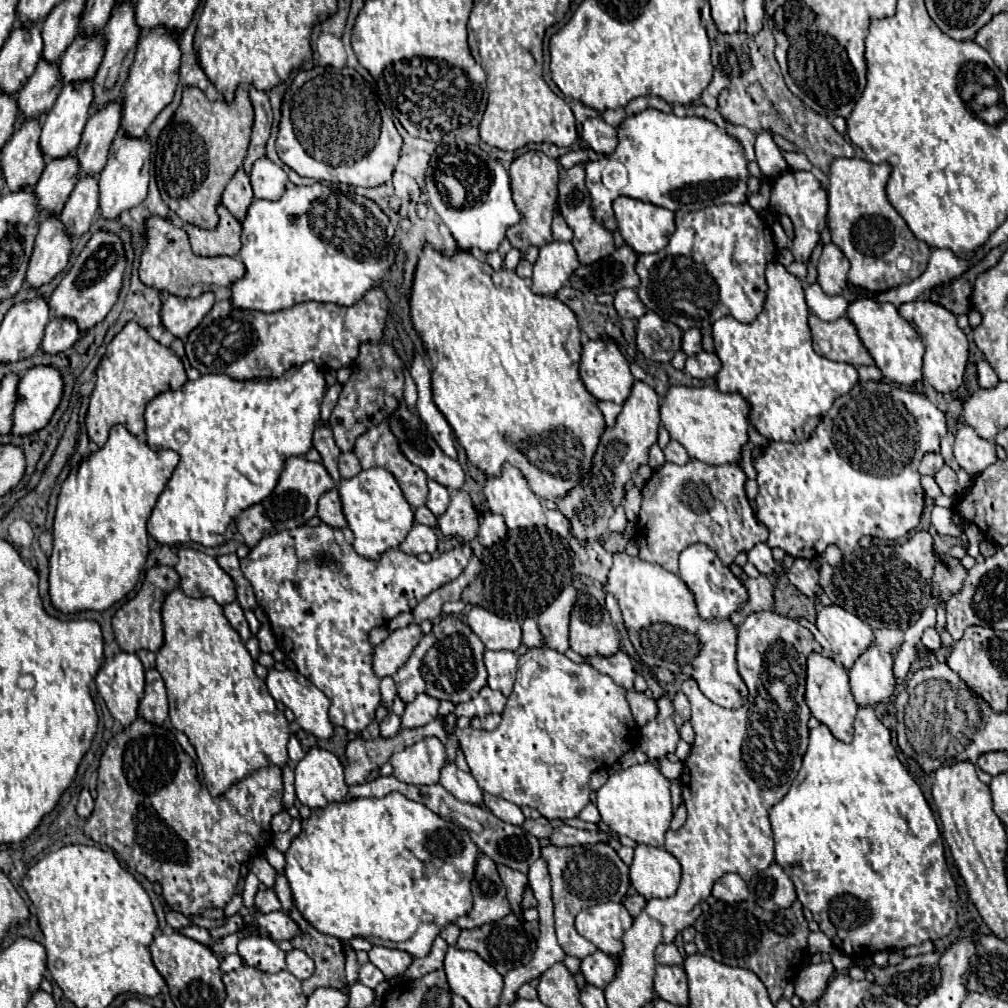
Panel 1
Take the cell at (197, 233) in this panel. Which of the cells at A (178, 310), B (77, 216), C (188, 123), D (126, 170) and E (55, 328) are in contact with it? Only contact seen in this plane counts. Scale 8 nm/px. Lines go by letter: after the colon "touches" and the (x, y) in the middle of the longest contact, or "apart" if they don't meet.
A: apart
B: apart
C: touches (205, 228)
D: apart
E: apart

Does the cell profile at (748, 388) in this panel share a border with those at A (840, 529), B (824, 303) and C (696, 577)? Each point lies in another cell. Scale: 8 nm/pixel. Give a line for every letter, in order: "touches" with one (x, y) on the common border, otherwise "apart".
A: touches (817, 422)
B: touches (805, 300)
C: apart

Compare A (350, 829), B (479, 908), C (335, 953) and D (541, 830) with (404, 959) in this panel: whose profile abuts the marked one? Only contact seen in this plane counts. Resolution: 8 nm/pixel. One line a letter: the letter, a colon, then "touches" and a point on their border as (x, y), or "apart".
A: touches (409, 953)
B: apart
C: apart
D: apart

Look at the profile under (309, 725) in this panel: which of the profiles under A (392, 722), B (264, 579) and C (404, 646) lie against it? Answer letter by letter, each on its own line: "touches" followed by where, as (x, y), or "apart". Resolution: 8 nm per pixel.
A: apart
B: touches (326, 696)
C: apart

